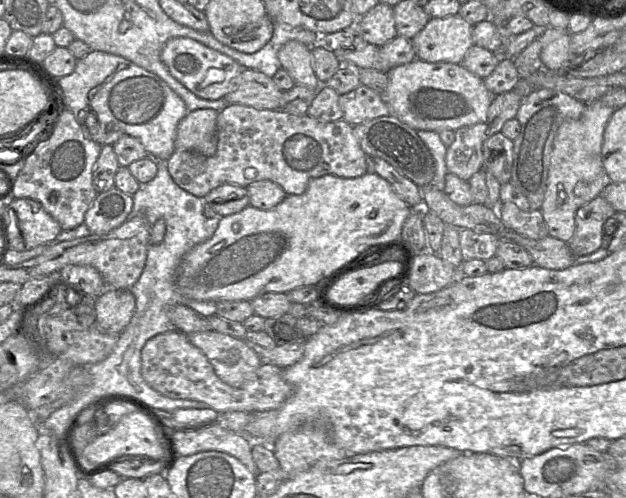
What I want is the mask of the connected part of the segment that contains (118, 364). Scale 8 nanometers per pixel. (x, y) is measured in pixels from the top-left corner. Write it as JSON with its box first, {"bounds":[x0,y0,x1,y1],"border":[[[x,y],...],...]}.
{"bounds":[43,160,221,445],"border":[[[157,160],[158,171],[156,176],[149,182],[139,184],[139,188],[132,195],[133,208],[128,218],[145,217],[152,226],[157,220],[162,219],[165,222],[166,232],[161,243],[149,245],[144,269],[138,281],[129,289],[135,298],[135,310],[127,327],[120,333],[118,343],[113,352],[103,361],[88,366],[88,371],[92,377],[91,385],[81,392],[73,401],[67,405],[55,410],[43,423],[46,431],[51,431],[57,438],[63,439],[68,445],[71,445],[71,436],[78,428],[77,416],[86,408],[96,409],[106,398],[130,398],[151,406],[154,409],[161,409],[172,412],[176,409],[205,409],[208,406],[200,401],[188,399],[171,399],[152,389],[143,379],[141,374],[141,351],[145,343],[154,336],[176,330],[174,324],[169,318],[169,308],[174,305],[184,305],[203,316],[210,317],[216,314],[216,303],[212,301],[197,301],[184,296],[176,285],[176,273],[184,255],[194,246],[210,239],[215,233],[221,215],[209,218],[205,215],[206,206],[204,198],[196,197],[180,188],[167,169],[167,161]]]}

